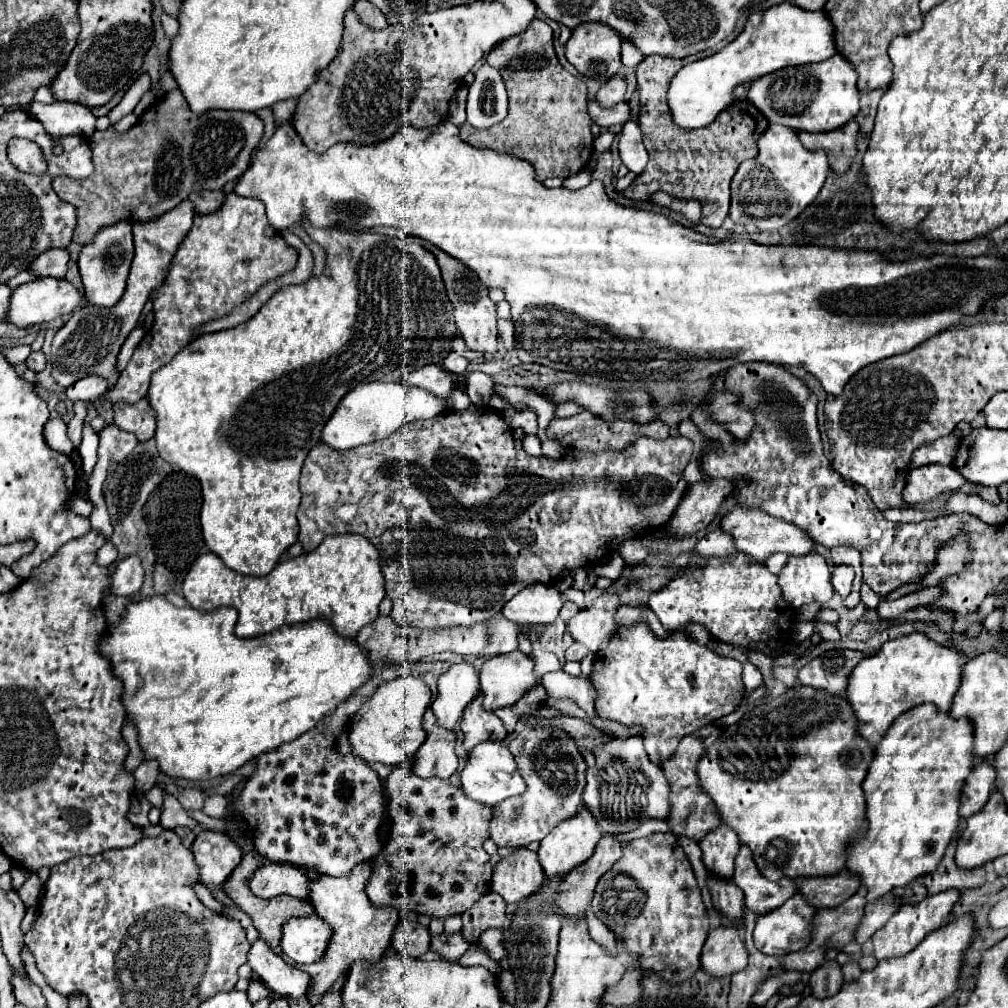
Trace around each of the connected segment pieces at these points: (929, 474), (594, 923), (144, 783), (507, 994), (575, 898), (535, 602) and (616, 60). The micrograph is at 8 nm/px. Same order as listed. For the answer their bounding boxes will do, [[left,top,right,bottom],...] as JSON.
[[905,465,965,503],[585,911,617,951],[133,761,159,791],[497,969,515,1001],[557,835,621,917],[501,583,565,627],[565,25,621,83]]

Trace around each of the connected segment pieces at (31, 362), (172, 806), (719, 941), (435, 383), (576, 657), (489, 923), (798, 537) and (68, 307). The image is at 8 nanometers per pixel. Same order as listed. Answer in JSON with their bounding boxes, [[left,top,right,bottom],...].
[[27,351,47,373],[159,785,200,832],[701,927,747,977],[403,365,453,397],[565,641,589,661],[461,891,507,941],[721,505,813,561],[9,277,87,327]]

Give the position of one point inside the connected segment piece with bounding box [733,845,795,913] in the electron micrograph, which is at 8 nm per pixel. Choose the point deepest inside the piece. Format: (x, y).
(761, 895)

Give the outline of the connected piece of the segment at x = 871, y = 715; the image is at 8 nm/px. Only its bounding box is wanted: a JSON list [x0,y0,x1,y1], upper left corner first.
[847,633,965,747]

